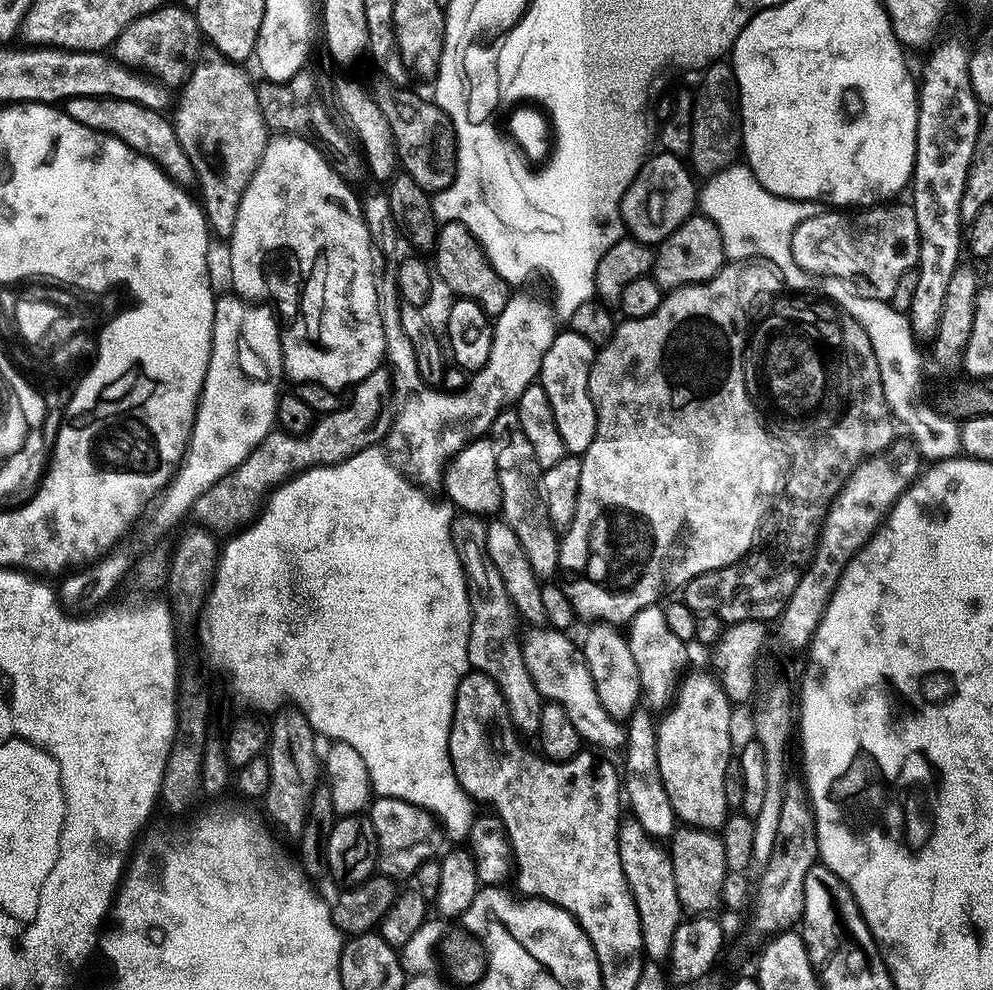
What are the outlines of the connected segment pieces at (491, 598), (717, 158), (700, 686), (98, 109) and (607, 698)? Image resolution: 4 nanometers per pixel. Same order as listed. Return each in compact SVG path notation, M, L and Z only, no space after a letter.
M471 514L457 515L452 521L452 541L456 547L456 553L460 555L460 560L464 564L464 577L468 583L468 601L472 611L472 625L470 626L470 638L468 639L468 663L475 671L486 674L496 683L508 707L506 716L507 719L512 719L513 725L511 724L511 727L520 734L523 734L523 732L536 734L540 731L542 706L546 701L541 696L538 686L534 686L534 678L530 678L530 670L526 670L522 640L518 632L516 636L518 613L512 607L511 599L507 596L506 586L503 585L498 570L488 560L486 550L487 528L487 523L481 517Z
M713 62L703 69L701 76L704 77L701 78L696 96L692 100L690 168L697 177L709 178L723 168L735 165L741 155L740 91L731 63Z
M707 671L706 673L691 672L683 677L674 703L664 714L666 715L664 721L661 719L656 725L658 770L662 778L662 786L666 786L666 798L670 798L670 806L681 825L720 830L730 815L726 802L725 779L726 766L734 758L734 749L730 746L730 714L734 705L726 698L715 675Z
M109 96L70 98L63 101L62 107L64 113L74 118L74 122L82 122L82 126L90 126L90 130L118 138L138 154L149 156L179 188L192 190L197 187L194 166L190 158L186 158L186 150L182 150L182 142L178 142L176 128L171 119L167 115L164 117L157 109Z
M596 622L589 628L592 629L585 634L584 644L582 640L582 651L590 678L594 678L594 690L598 690L598 702L602 702L610 718L627 722L642 704L638 666L634 654L630 654L628 637L615 624Z

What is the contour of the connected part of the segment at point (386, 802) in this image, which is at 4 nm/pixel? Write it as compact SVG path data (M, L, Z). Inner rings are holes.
M381 796L371 801L370 819L378 842L376 867L381 876L415 877L418 866L422 866L422 862L433 859L441 851L441 825L436 816L424 808L419 808L398 798Z

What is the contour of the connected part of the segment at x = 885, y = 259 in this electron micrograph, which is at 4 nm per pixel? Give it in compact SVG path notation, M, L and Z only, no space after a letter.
M888 202L883 206L868 206L856 210L849 215L844 210L824 210L820 215L807 218L794 230L792 248L794 260L808 273L816 274L820 264L828 268L831 277L849 278L857 276L860 280L868 280L873 293L881 300L891 301L902 274L915 269L920 263L920 239L918 238L918 222L911 203L896 204Z

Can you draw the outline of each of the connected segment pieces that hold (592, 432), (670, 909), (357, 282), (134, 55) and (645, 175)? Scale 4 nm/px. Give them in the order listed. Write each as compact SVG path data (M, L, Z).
M560 330L557 331L554 342L550 342L546 358L542 358L538 382L546 390L546 398L550 398L554 422L558 425L558 434L562 434L565 453L573 456L583 457L590 442L594 442L596 437L596 407L588 389L592 361L596 359L596 354L597 349L586 342L582 334Z
M634 818L623 821L618 830L618 854L622 858L622 870L628 879L628 888L638 910L644 955L649 961L667 961L668 951L682 919L682 909L678 902L678 890L674 886L672 858L667 847L664 848L657 837L642 828Z
M276 134L268 141L268 145L264 147L264 153L262 158L256 163L256 169L254 174L250 178L250 182L246 186L246 190L242 194L242 202L238 202L238 218L234 218L234 230L230 237L230 243L232 245L228 248L228 268L232 271L232 284L234 287L235 295L249 301L255 302L261 306L271 306L274 309L275 315L278 317L278 324L280 326L280 349L284 355L284 376L287 379L292 379L292 382L303 382L305 384L321 384L327 388L333 390L341 390L340 388L351 389L353 386L361 384L364 379L370 374L374 374L377 368L381 367L385 363L384 344L383 344L383 326L382 318L379 316L379 290L378 285L378 260L372 257L372 248L374 252L374 236L370 231L370 225L364 221L364 209L362 207L361 197L355 196L352 193L353 185L349 181L343 180L342 177L336 173L330 166L330 162L327 158L319 152L309 140L303 140L301 136L290 136L287 134Z
M160 8L138 16L120 31L120 36L110 52L119 64L133 72L143 74L169 90L176 90L188 79L192 65L198 59L196 51L202 43L201 30L196 17L184 8Z
M660 150L649 155L644 165L638 170L638 174L630 182L630 186L624 191L624 197L620 203L620 217L624 219L624 227L631 239L649 246L661 244L682 222L686 222L694 215L698 208L698 184L690 171L689 165L679 156L672 156L669 152Z

